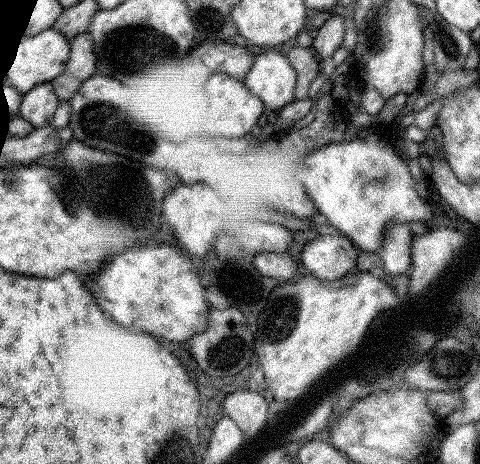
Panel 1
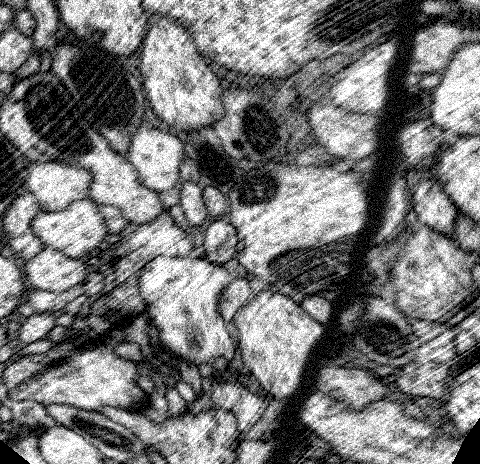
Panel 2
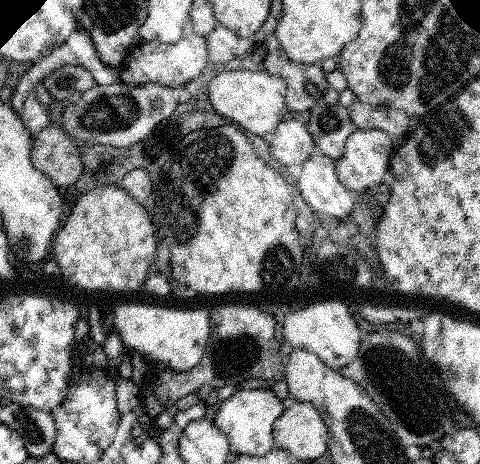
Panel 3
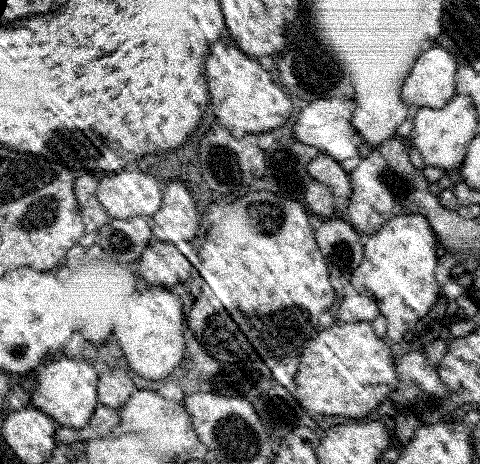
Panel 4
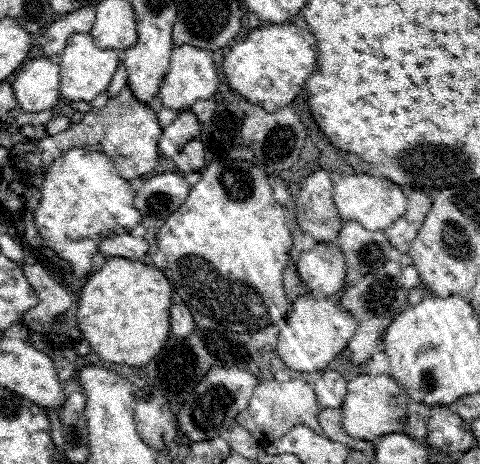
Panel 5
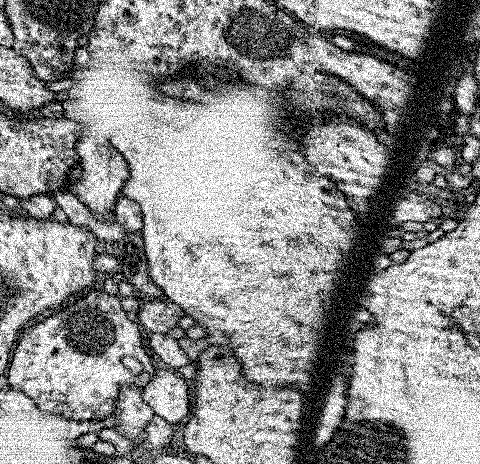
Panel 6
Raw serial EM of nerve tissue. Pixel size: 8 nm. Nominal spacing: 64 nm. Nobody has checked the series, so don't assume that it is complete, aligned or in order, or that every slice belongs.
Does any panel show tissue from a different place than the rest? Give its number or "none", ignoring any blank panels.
6

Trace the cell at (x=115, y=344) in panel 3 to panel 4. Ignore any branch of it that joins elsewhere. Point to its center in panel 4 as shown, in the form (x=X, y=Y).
(x=454, y=288)

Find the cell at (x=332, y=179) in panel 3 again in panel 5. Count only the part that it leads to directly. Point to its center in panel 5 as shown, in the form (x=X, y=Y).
(x=316, y=214)

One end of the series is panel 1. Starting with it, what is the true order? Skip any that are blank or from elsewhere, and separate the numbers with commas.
1, 2, 5, 4, 3

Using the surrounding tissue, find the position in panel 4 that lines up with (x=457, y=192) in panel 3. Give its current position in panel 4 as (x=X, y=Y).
(x=109, y=104)

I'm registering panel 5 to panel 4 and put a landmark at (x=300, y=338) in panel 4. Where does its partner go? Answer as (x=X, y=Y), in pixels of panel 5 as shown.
(x=179, y=283)

